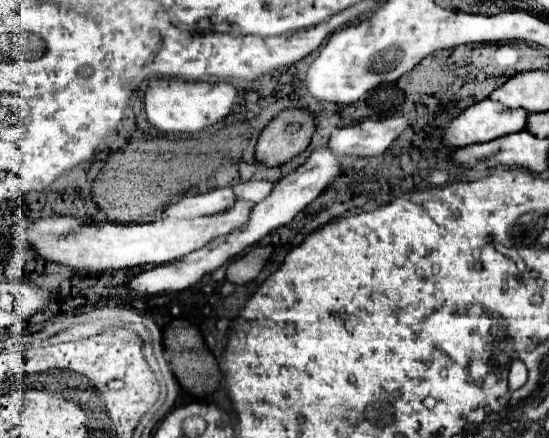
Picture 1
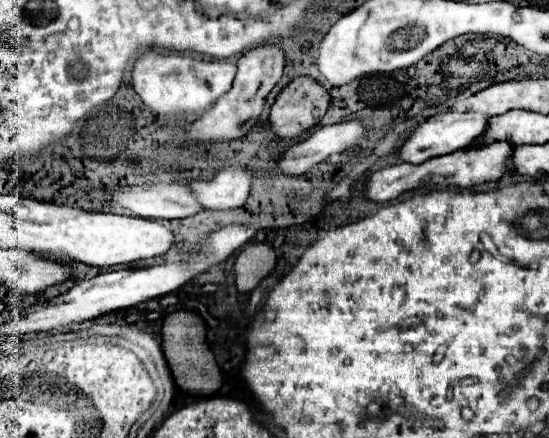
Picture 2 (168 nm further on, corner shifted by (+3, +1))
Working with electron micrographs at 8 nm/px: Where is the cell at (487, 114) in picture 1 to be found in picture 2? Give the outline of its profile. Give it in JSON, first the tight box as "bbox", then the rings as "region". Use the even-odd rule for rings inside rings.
{"bbox":[398,113,486,163],"region":[[[436,113],[430,119],[426,119],[422,125],[416,127],[416,131],[404,141],[404,145],[398,149],[398,157],[406,163],[424,163],[426,159],[448,155],[456,149],[468,147],[478,135],[486,129],[486,115],[480,113]]]}

